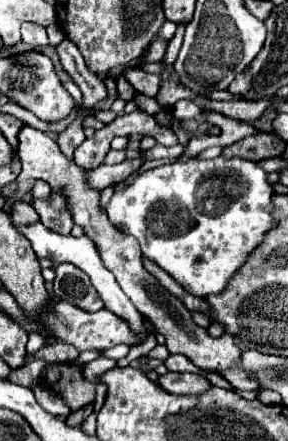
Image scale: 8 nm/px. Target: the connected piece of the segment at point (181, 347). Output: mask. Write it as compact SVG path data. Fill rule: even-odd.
M25 126L19 132L19 156L21 156L22 168L16 178L16 183L31 180L31 178L33 180L45 180L51 186L53 192L61 194L67 200L67 210L71 212L73 222L79 224L85 230L85 234L95 242L99 256L103 260L103 266L109 272L115 274L119 286L129 296L129 300L135 304L135 308L155 326L155 330L159 334L165 336L165 346L167 346L169 354L187 356L199 370L219 374L221 378L225 378L237 390L257 390L259 388L259 380L251 372L241 368L241 348L237 346L235 338L229 336L229 334L213 338L205 328L199 328L193 322L191 312L185 308L185 304L177 296L167 292L145 270L143 258L141 258L141 252L139 252L139 242L113 228L113 224L107 220L105 212L99 208L101 190L89 186L87 172L83 168L79 168L77 164L73 164L73 160L69 160L59 150L55 140L51 140L41 130Z

